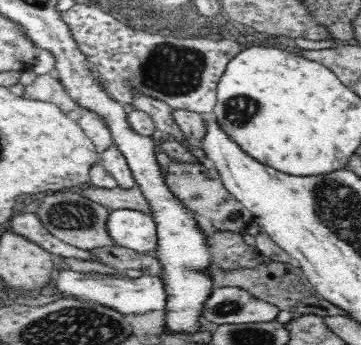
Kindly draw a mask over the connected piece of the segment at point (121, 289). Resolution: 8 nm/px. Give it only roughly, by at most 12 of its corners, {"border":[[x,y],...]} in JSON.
{"border":[[62,267],[58,289],[124,315],[166,311],[168,281],[144,273],[76,273]]}

